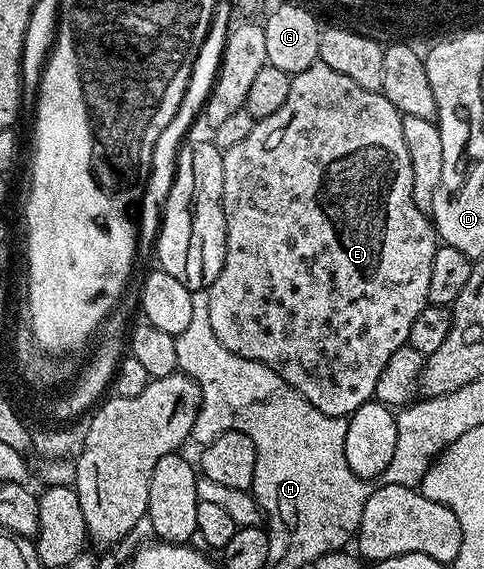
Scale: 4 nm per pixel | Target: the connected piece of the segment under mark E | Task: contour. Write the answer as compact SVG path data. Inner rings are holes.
M318 61L307 69L303 69L303 73L292 76L291 93L287 93L287 101L283 101L280 109L275 109L275 113L271 113L271 117L256 120L251 133L247 133L244 141L239 141L239 145L231 145L231 149L223 152L223 213L227 229L227 249L223 269L219 269L219 277L215 277L215 281L207 289L211 309L211 329L215 329L215 337L219 337L219 341L223 341L223 345L227 345L227 349L231 349L231 353L267 365L267 369L279 373L279 377L283 377L283 381L287 381L311 405L315 405L315 409L319 409L325 415L348 417L353 414L355 409L359 409L364 403L370 402L374 398L375 381L379 381L379 373L383 373L383 365L387 365L387 361L391 358L391 353L395 353L395 349L408 344L411 325L415 321L415 317L419 317L419 313L423 313L423 309L430 306L431 261L435 261L439 240L432 218L426 212L420 211L411 197L411 157L407 157L407 145L403 141L401 116L401 112L397 111L395 105L391 105L391 101L387 101L387 97L380 91L363 89L363 85L355 85L355 81L351 81L351 77L343 77L343 73L335 73L335 69Z

